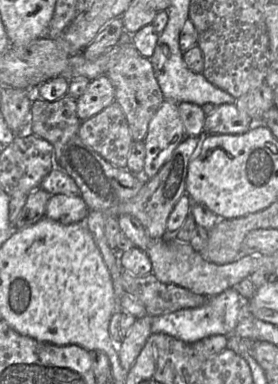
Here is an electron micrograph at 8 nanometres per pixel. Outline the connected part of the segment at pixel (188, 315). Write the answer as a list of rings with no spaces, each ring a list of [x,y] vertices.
[[[233,288],[217,296],[209,297],[207,302],[196,308],[185,308],[158,317],[152,317],[151,333],[170,335],[187,344],[194,344],[213,335],[231,335],[245,312],[243,297]]]

